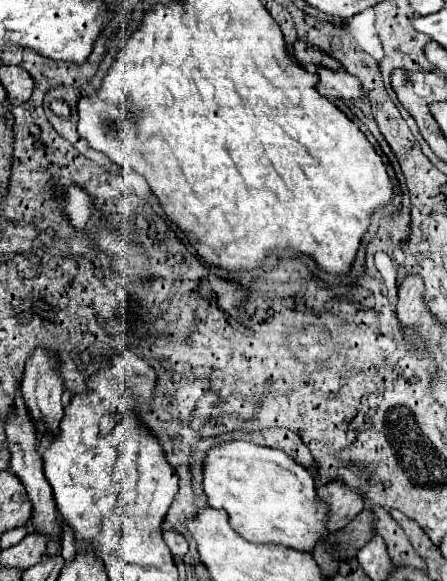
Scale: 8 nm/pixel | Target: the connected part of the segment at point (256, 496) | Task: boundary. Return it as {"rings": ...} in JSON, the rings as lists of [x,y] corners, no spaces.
{"rings":[[[242,440],[226,442],[218,448],[208,450],[206,464],[204,464],[204,490],[208,496],[208,504],[212,508],[226,510],[230,516],[232,528],[248,542],[254,542],[254,544],[272,542],[272,544],[288,546],[300,552],[312,552],[316,544],[328,536],[326,520],[330,514],[330,508],[326,506],[326,502],[320,502],[312,474],[304,466],[294,462],[294,458],[290,458],[282,450],[264,448],[264,446],[256,446],[252,442],[242,442]]]}

